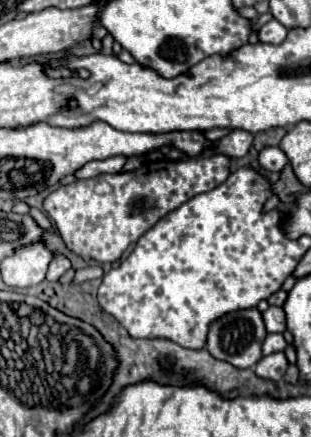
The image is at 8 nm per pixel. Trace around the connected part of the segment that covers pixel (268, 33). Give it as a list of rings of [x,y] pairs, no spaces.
[[[271,20],[271,22],[267,22],[267,24],[257,32],[257,36],[259,36],[259,42],[281,44],[281,42],[285,40],[285,36],[287,36],[287,28],[285,28],[281,22]]]

